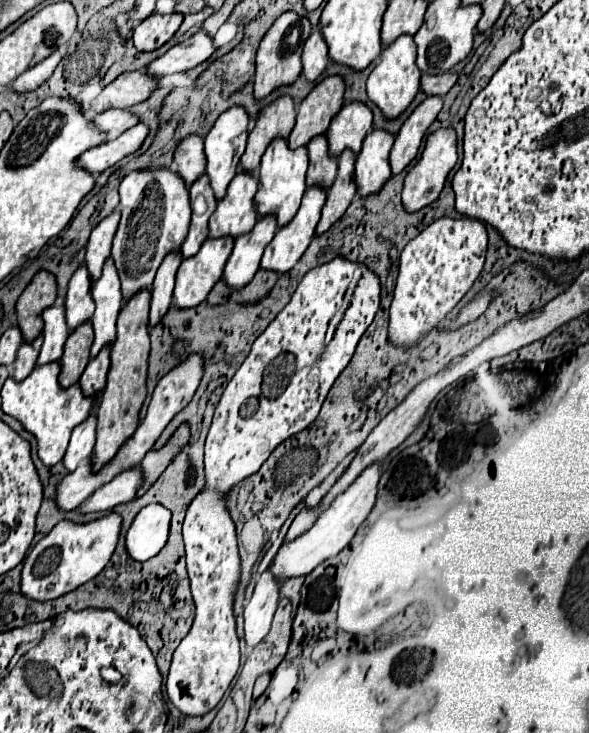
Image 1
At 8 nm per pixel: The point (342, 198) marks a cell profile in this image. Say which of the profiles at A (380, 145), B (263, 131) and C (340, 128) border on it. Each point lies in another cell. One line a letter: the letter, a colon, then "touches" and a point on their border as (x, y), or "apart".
A: touches (353, 174)
B: apart
C: touches (350, 148)

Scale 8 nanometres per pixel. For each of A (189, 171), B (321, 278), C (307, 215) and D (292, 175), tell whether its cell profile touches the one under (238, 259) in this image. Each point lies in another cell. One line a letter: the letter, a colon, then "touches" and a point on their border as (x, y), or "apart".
A: apart
B: apart
C: touches (265, 247)
D: touches (274, 216)

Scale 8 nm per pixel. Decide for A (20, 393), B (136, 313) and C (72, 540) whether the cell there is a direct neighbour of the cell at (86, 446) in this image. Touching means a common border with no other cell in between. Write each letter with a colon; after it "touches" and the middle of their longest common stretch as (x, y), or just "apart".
A: touches (72, 431)
B: touches (94, 433)
C: apart

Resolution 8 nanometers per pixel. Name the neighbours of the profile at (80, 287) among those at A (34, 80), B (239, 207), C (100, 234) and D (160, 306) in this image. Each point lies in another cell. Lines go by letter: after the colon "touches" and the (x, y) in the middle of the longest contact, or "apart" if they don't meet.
A: apart
B: apart
C: touches (88, 271)
D: apart

